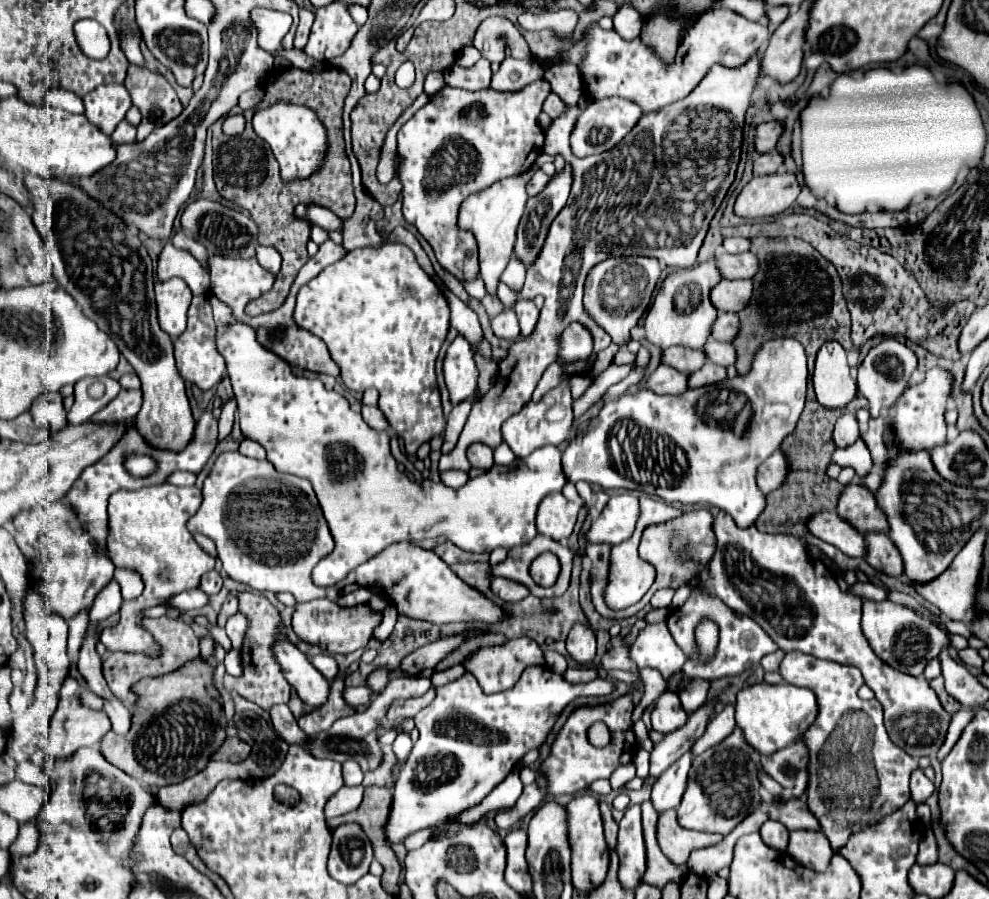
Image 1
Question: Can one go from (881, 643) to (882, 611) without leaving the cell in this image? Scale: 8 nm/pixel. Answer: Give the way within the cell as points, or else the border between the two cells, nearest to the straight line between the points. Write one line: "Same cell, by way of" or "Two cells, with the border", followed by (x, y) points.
Same cell, by way of (888, 627)

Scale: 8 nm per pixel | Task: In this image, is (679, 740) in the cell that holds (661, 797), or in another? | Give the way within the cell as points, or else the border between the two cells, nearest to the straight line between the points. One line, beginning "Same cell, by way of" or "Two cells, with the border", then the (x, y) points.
Two cells, with the border (657, 779), (669, 766), (677, 762), (683, 754), (691, 751)

